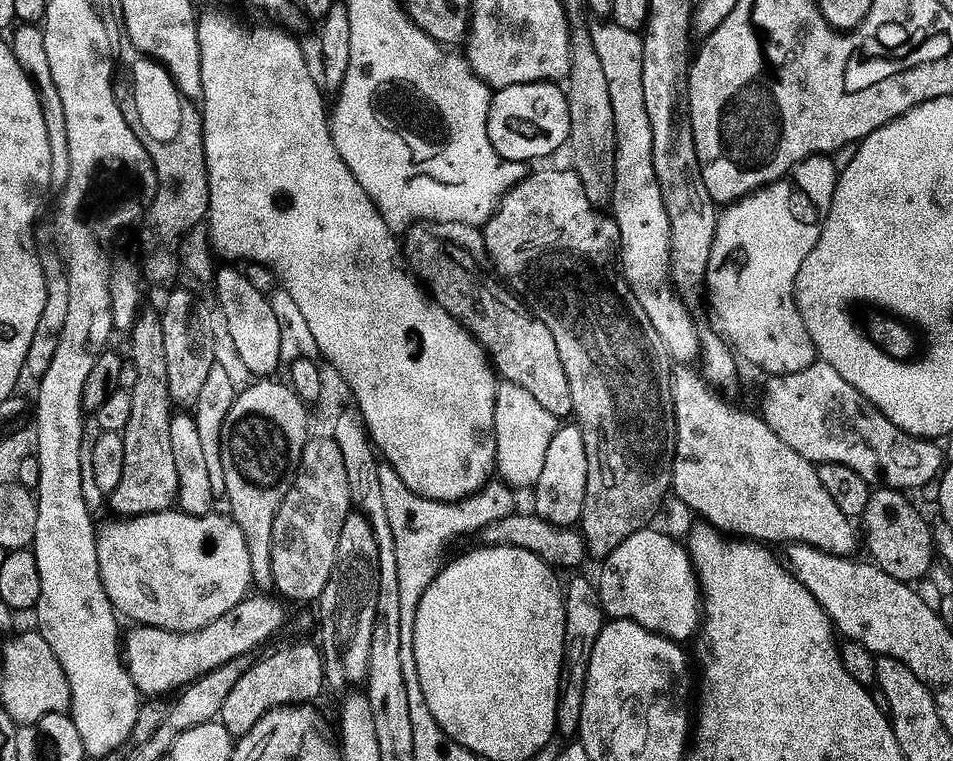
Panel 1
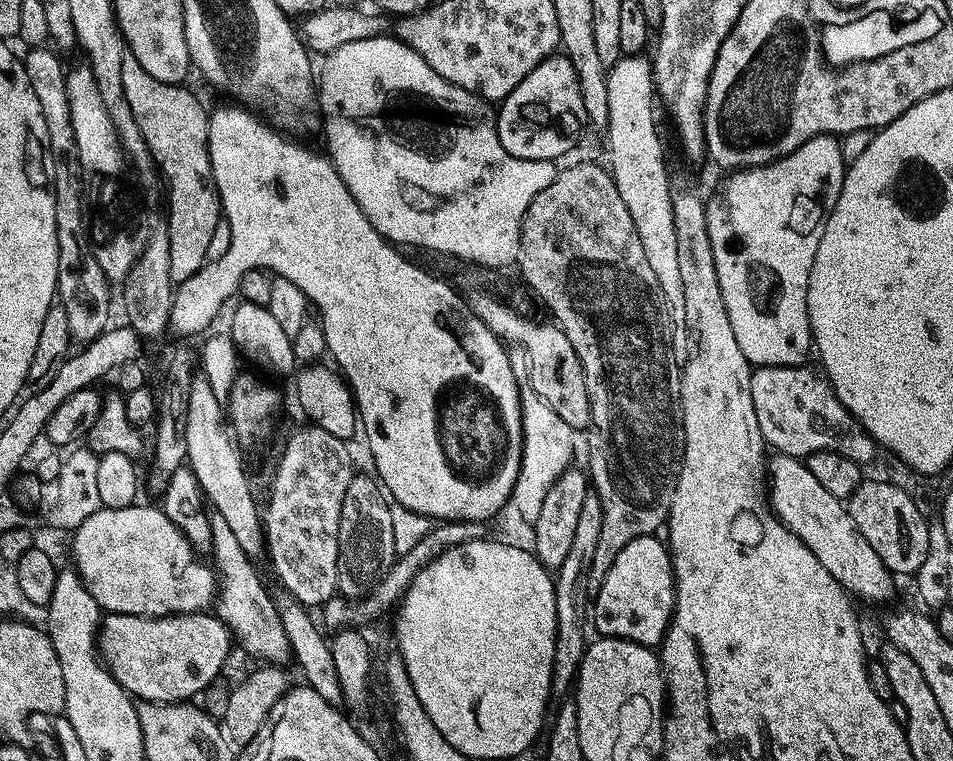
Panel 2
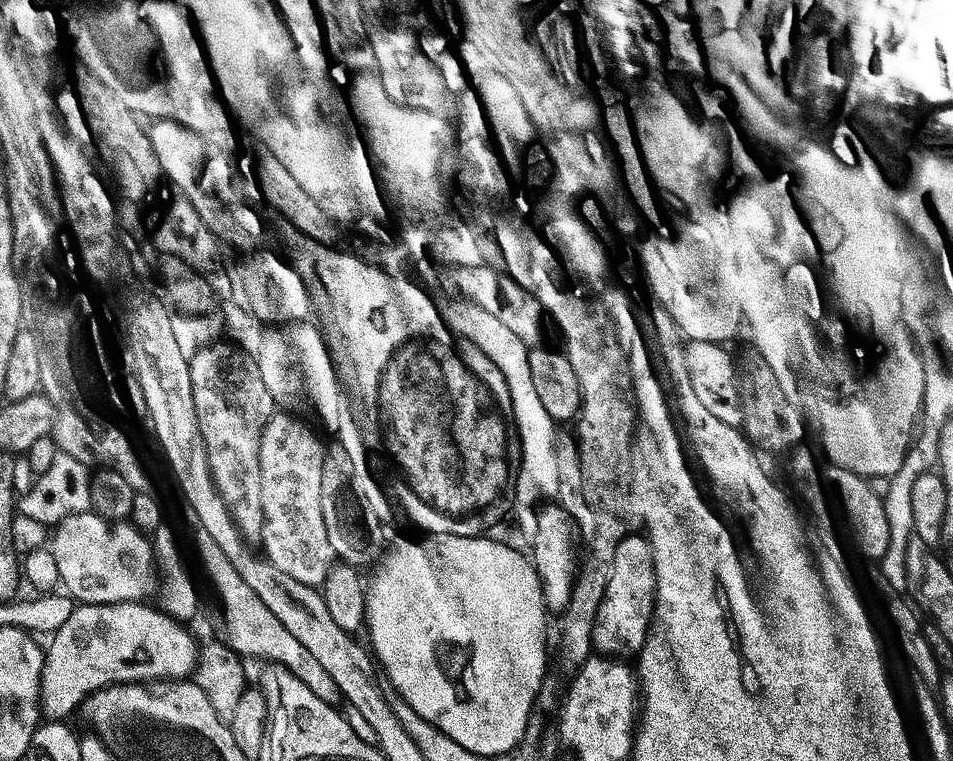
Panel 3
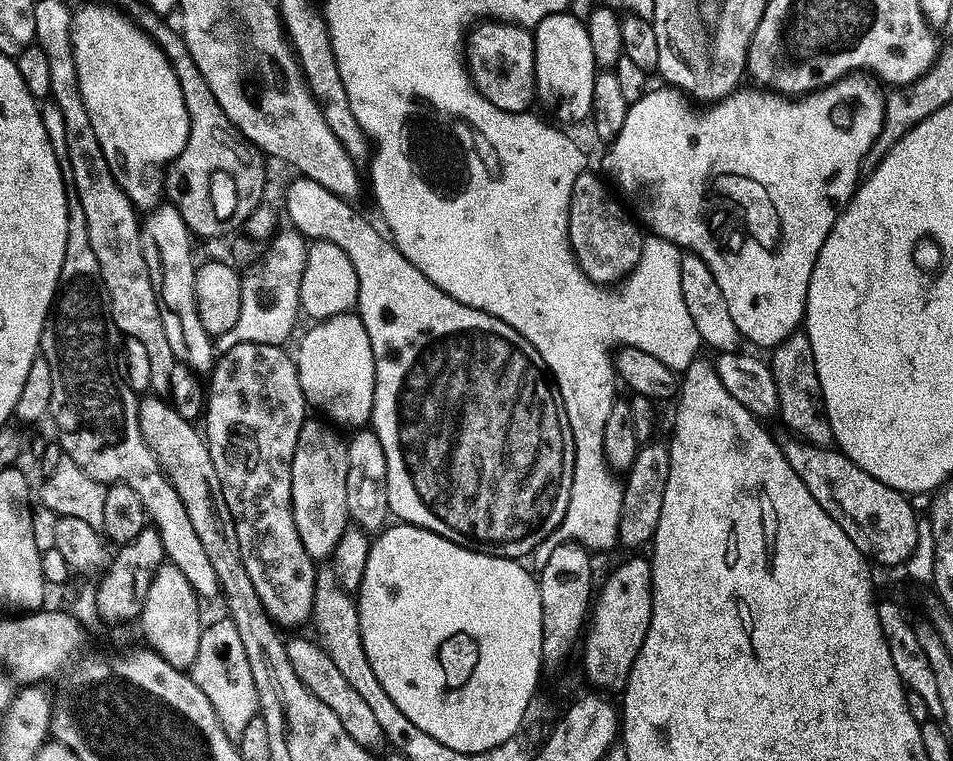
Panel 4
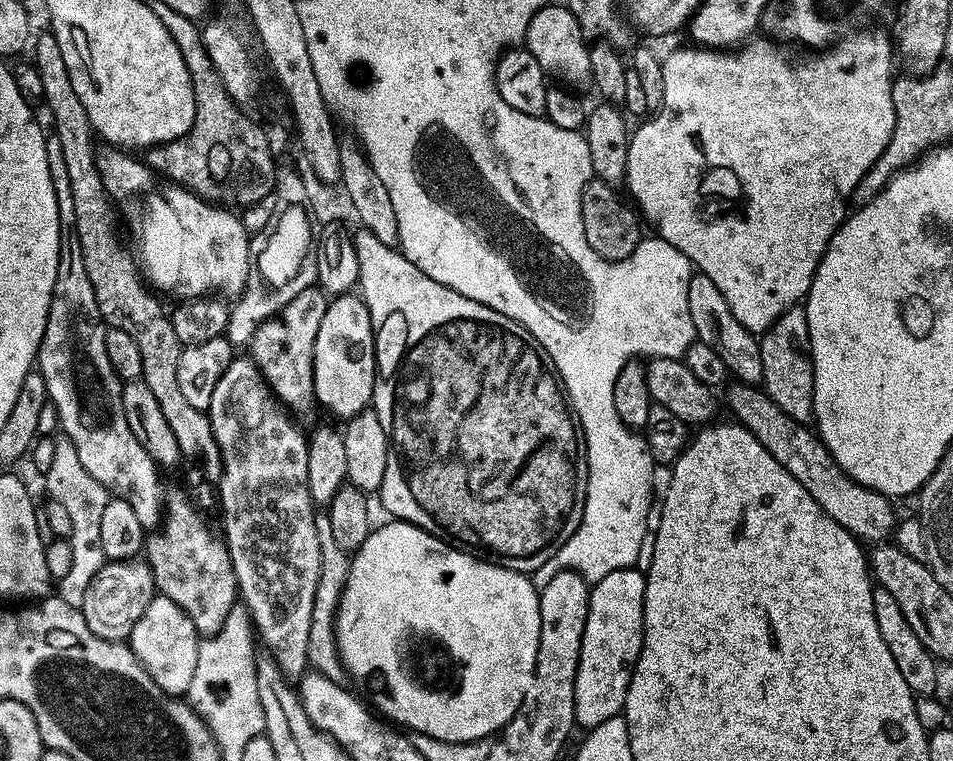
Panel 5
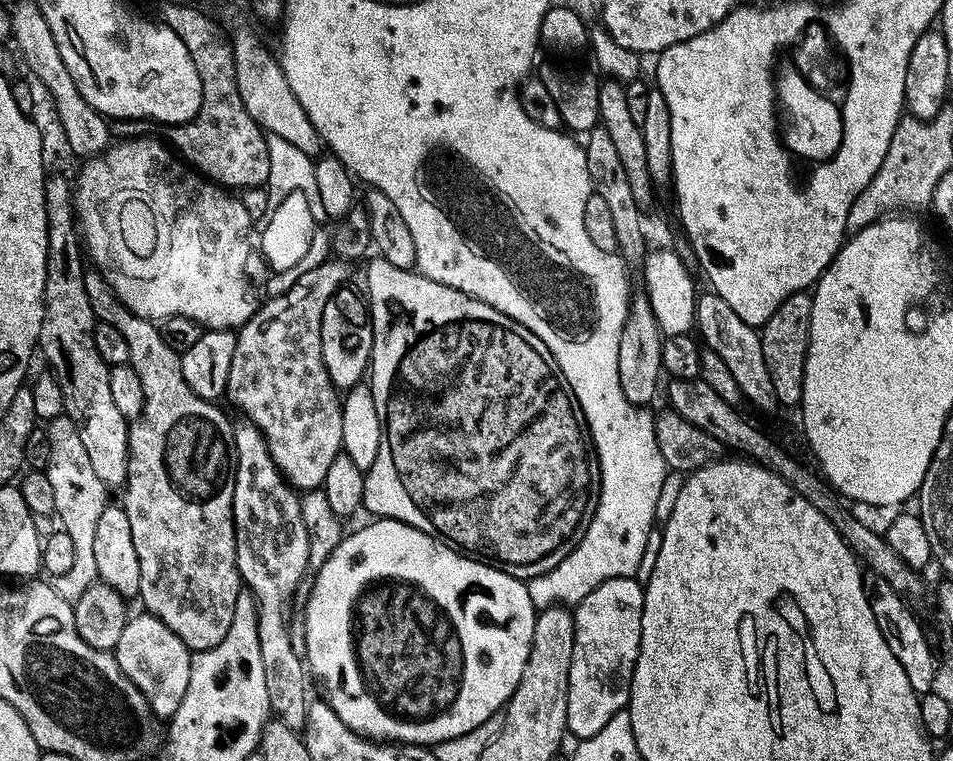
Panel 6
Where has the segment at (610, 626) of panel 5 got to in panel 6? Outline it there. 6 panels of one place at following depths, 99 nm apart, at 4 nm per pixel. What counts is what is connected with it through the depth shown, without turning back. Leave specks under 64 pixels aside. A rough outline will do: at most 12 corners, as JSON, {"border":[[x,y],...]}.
{"border":[[645,585],[575,609],[568,731],[594,738],[632,702]]}

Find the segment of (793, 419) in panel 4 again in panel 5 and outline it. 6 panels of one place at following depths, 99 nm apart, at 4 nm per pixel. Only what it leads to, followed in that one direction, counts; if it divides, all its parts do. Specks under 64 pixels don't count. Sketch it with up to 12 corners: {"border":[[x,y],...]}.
{"border":[[790,309],[759,337],[762,385],[811,425],[814,362],[807,311]]}

